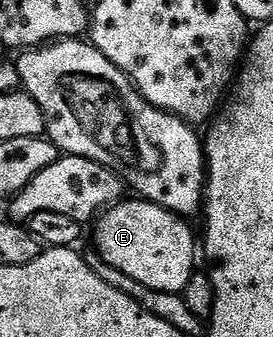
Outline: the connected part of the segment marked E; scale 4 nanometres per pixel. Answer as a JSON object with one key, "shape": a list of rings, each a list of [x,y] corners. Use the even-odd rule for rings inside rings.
{"shape":[[[121,199],[100,213],[95,221],[95,224],[97,223],[95,251],[99,252],[101,258],[110,266],[114,266],[114,270],[122,270],[122,274],[134,278],[134,282],[138,282],[150,290],[183,293],[186,282],[190,282],[198,264],[198,240],[197,237],[196,240],[192,237],[192,232],[188,229],[189,221],[177,216],[174,212],[168,212],[162,206],[151,204],[149,200],[128,199]]]}

